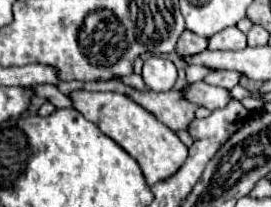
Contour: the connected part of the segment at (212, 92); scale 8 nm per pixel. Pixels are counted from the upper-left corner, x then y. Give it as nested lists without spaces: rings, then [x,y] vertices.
[[[196,82],[186,88],[186,98],[198,106],[204,106],[208,110],[226,108],[226,104],[232,100],[230,92],[226,88],[210,86],[206,82]]]

